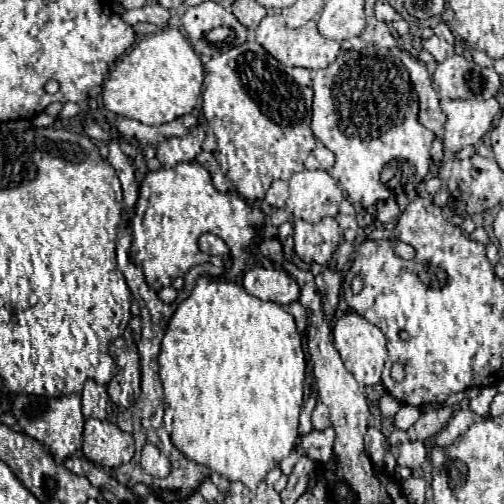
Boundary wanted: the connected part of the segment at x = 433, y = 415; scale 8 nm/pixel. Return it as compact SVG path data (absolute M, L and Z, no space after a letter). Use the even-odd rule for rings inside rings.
M441 407L437 411L425 411L417 419L417 423L407 431L411 441L425 441L427 437L435 435L453 415L453 407Z

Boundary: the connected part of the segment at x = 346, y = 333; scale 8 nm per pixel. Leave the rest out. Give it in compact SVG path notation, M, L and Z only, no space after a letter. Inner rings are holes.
M347 313L341 319L337 319L333 327L333 341L337 351L341 353L347 371L353 373L359 387L371 387L381 381L381 369L387 359L387 347L385 347L385 335L379 331L379 327L365 321L357 313Z

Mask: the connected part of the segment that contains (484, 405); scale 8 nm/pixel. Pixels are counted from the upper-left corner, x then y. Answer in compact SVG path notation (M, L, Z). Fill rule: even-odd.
M483 387L483 389L481 389L481 393L479 393L475 399L471 399L471 403L469 403L471 411L473 411L473 413L477 413L477 415L487 415L489 405L491 405L491 401L493 401L495 393L497 393L497 389L495 389L495 387Z

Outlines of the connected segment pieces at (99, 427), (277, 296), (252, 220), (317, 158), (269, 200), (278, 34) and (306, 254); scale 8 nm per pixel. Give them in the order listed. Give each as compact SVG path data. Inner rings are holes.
M87 419L85 421L85 441L83 453L89 461L101 463L103 467L119 467L121 463L129 463L135 445L133 437L109 421Z
M255 267L243 275L243 287L249 295L279 305L289 305L299 299L299 285L277 267Z
M179 163L177 167L163 167L159 171L149 171L141 183L141 191L139 191L139 201L135 207L135 217L131 223L133 229L133 241L131 241L131 251L129 257L135 265L139 265L145 273L145 281L151 289L159 291L159 283L163 287L171 285L171 279L177 277L185 277L187 271L195 265L201 263L213 263L213 265L223 265L223 261L219 257L211 257L199 251L197 247L197 239L203 233L215 233L217 237L221 237L229 249L231 249L231 257L233 257L233 265L230 271L224 275L227 281L234 281L236 277L245 271L247 259L251 255L251 245L257 237L257 227L263 225L265 215L261 213L261 209L257 207L249 207L241 197L235 197L231 193L219 193L213 185L211 185L211 177L207 173L207 169L199 163Z
M319 143L319 145L315 147L315 151L311 151L311 155L307 157L305 167L307 167L307 169L311 169L311 171L315 171L315 169L329 171L329 169L333 167L333 163L335 163L333 153L331 153L325 145L321 145L321 143Z
M273 181L273 185L269 187L269 191L265 195L265 203L271 205L271 207L275 207L275 209L283 209L287 197L289 197L287 183L285 181Z
M269 13L259 23L259 27L257 27L257 43L267 53L271 53L279 63L283 63L285 67L323 69L323 67L329 67L337 59L337 55L341 51L337 41L331 41L331 39L325 39L325 37L319 35L315 21L309 21L299 29L287 29L287 25L285 25L285 21L283 21L283 17L279 13Z
M325 217L319 223L295 221L295 253L305 263L327 263L341 239L341 227L337 225L335 217Z

